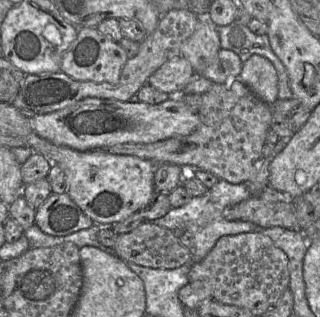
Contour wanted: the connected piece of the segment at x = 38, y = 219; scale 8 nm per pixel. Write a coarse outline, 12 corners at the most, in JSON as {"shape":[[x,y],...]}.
{"shape":[[52,193],[35,224],[51,236],[94,225],[68,193]]}

